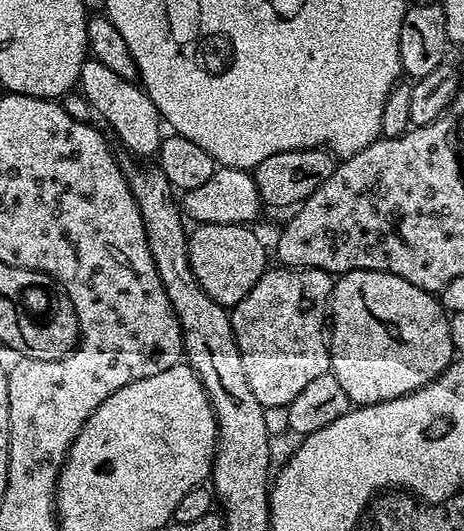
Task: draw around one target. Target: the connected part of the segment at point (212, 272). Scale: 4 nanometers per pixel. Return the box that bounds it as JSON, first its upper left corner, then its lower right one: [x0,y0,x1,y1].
[188,224,268,306]

